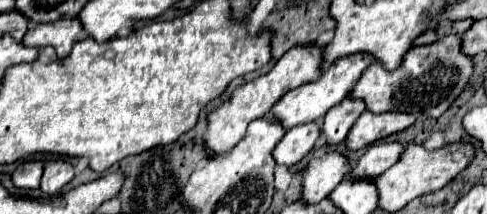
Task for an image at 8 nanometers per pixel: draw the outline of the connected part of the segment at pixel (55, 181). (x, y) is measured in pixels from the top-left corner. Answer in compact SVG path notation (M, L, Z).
M49 160L41 178L41 190L45 194L57 194L75 176L75 166L69 160Z

